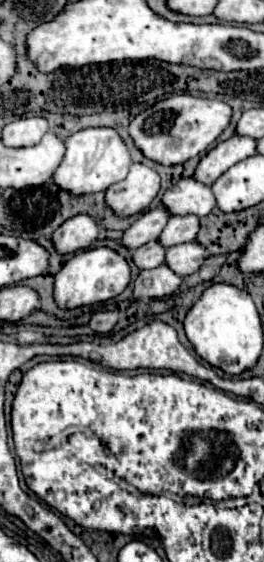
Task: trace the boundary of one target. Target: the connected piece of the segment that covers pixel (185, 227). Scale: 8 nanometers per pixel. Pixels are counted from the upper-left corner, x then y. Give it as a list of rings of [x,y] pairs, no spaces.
[[[172,215],[168,225],[164,227],[160,239],[162,245],[168,249],[172,245],[178,243],[186,243],[186,241],[194,241],[196,235],[200,231],[200,219],[196,215]]]

